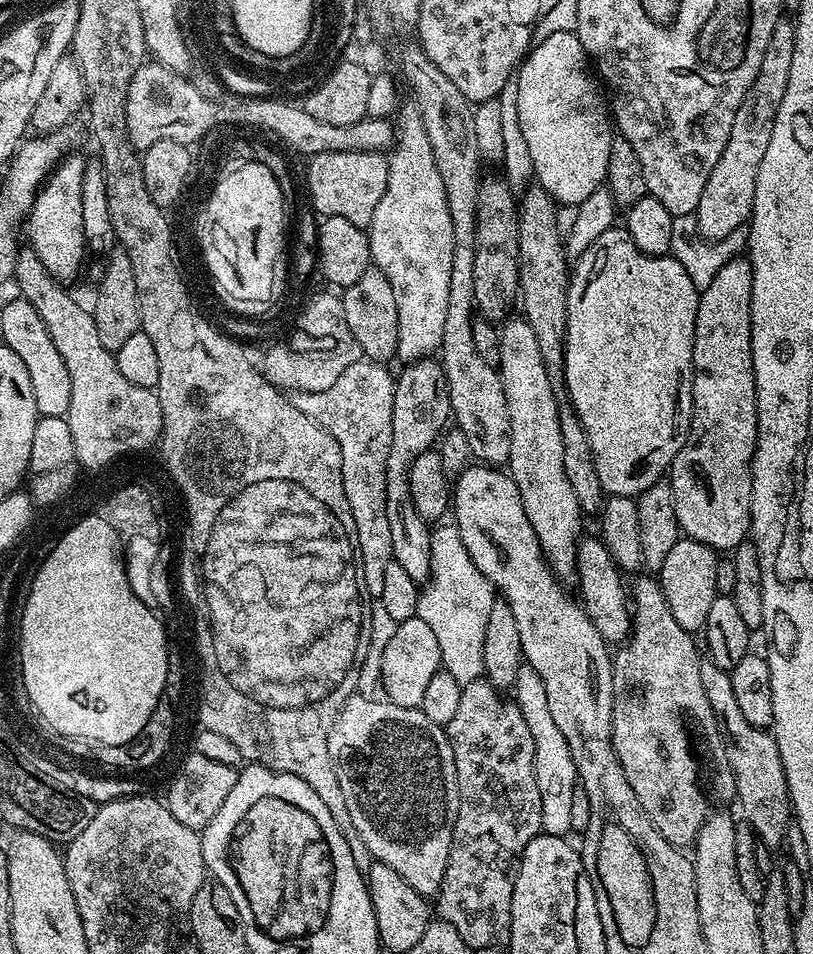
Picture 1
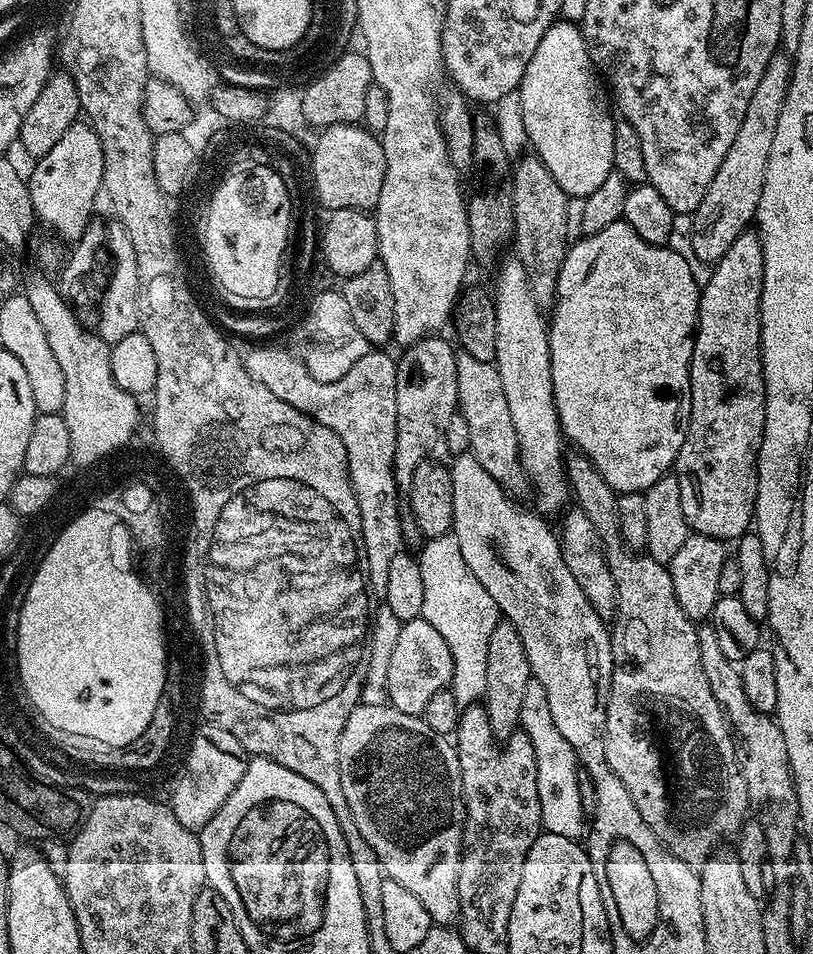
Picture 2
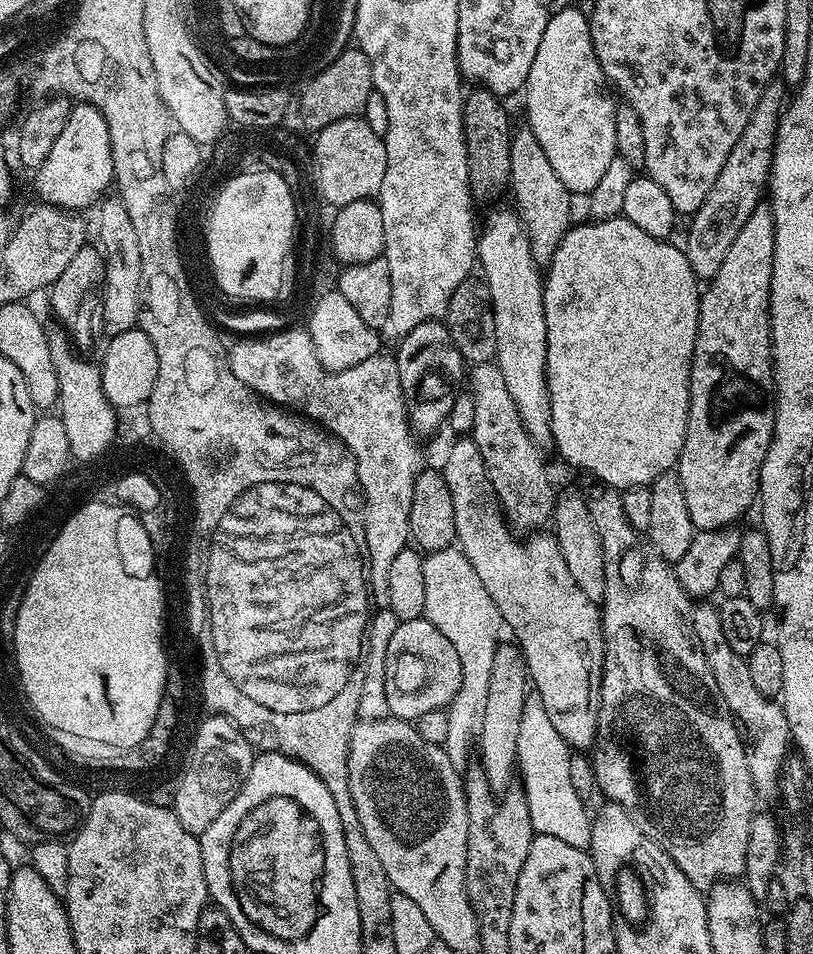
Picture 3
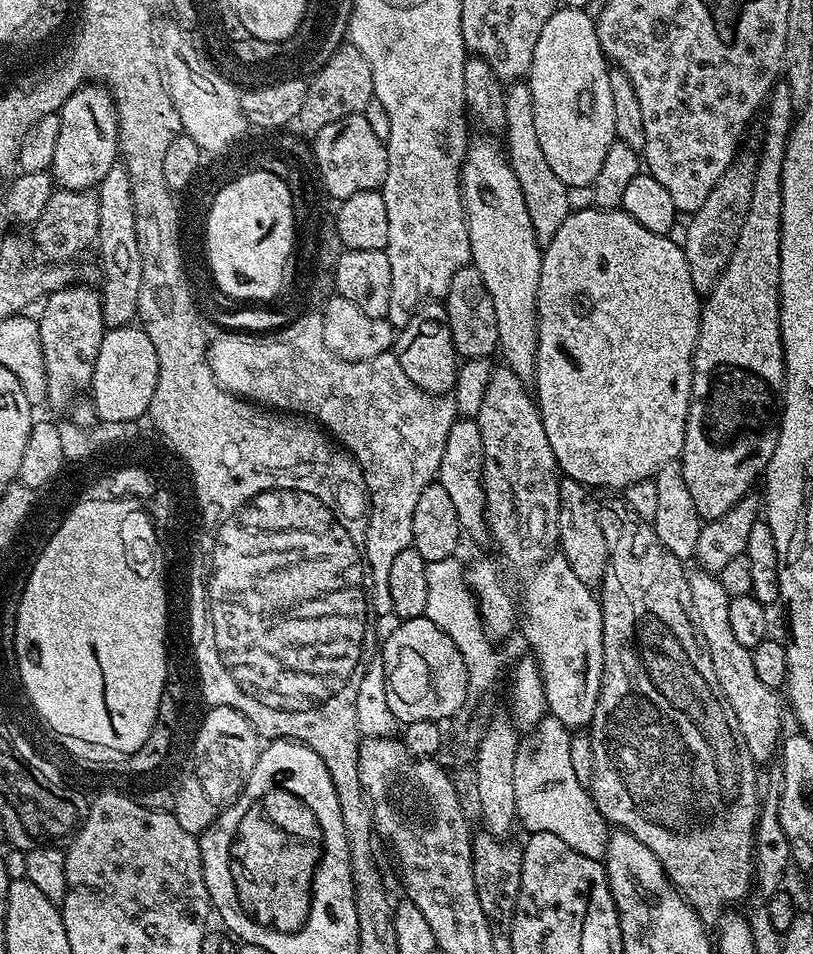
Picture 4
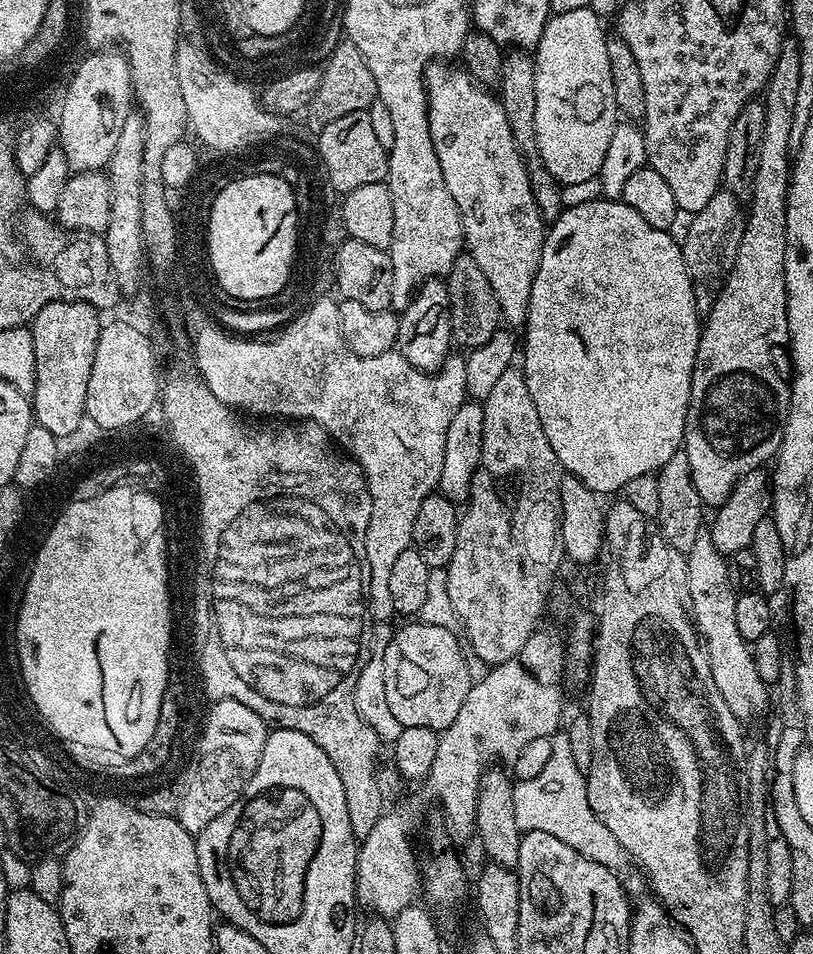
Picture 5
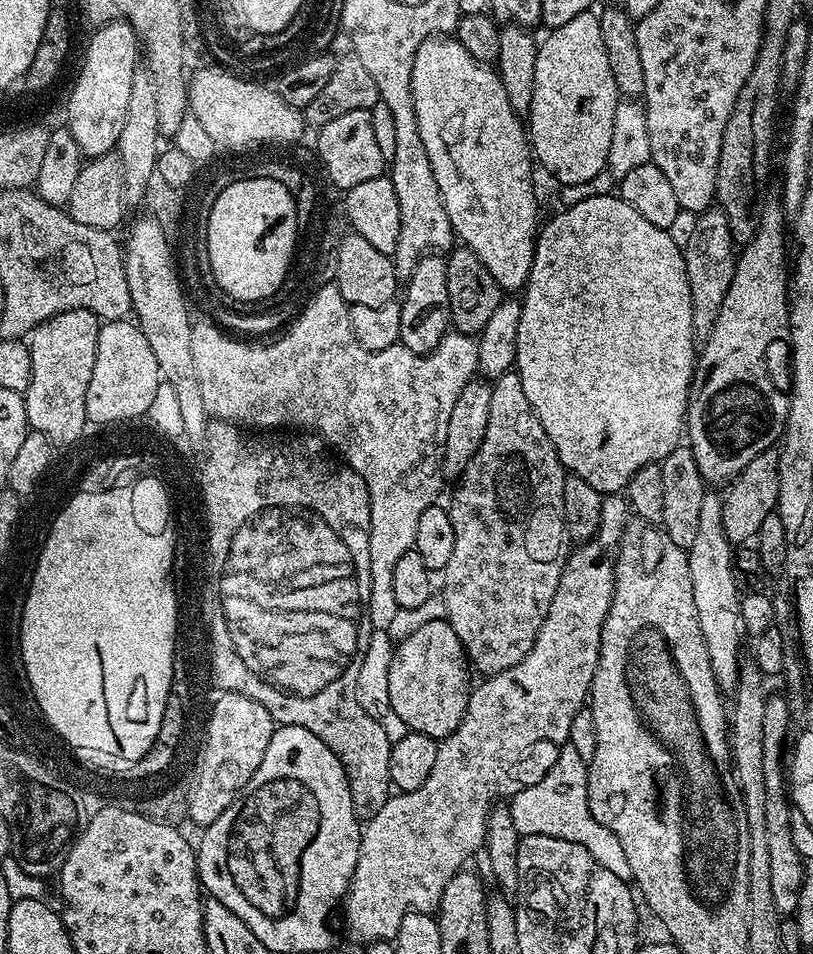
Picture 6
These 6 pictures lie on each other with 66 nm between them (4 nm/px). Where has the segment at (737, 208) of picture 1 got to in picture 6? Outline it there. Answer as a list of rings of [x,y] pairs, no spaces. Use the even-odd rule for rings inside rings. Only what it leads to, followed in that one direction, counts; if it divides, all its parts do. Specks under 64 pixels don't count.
[[[713,206],[708,211],[699,213],[693,220],[696,221],[688,232],[688,241],[683,241],[682,251],[686,262],[686,278],[690,282],[692,334],[697,341],[703,342],[710,334],[710,330],[714,330],[718,310],[722,310],[726,290],[730,290],[730,282],[736,269],[737,253],[734,251],[730,222],[721,208]]]

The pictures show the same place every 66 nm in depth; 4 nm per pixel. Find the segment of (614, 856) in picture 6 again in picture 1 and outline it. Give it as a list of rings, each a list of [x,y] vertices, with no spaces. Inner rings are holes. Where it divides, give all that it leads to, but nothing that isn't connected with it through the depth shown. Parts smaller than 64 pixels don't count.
[[[522,666],[518,670],[518,678],[514,689],[514,699],[522,710],[522,718],[526,718],[526,726],[530,726],[530,734],[534,734],[534,750],[536,751],[536,781],[538,794],[542,794],[542,832],[546,836],[569,835],[572,828],[572,803],[578,800],[578,777],[574,758],[570,758],[570,746],[562,736],[562,730],[554,722],[550,714],[550,701],[546,698],[546,686],[542,686],[542,678],[532,667]]]

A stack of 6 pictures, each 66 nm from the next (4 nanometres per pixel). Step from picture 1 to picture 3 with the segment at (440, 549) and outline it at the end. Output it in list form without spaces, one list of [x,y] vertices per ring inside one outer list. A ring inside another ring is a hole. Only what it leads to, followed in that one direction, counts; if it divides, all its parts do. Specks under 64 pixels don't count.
[[[453,546],[424,556],[422,575],[426,582],[426,606],[423,619],[429,620],[445,638],[450,638],[462,662],[462,686],[447,709],[450,730],[442,745],[454,766],[464,770],[469,767],[468,755],[473,755],[474,743],[482,730],[482,717],[486,714],[486,697],[490,691],[490,669],[494,663],[494,650],[501,643],[502,621],[494,598],[486,594],[482,578],[474,574],[474,566],[459,547]]]

